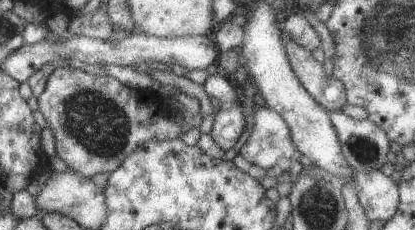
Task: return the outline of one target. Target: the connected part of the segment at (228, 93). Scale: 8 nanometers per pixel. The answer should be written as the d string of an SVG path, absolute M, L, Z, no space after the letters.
M219 74L207 77L202 83L204 93L218 102L218 111L214 113L214 123L209 135L224 152L232 148L240 137L245 123L241 112L242 95L236 84L231 84Z

